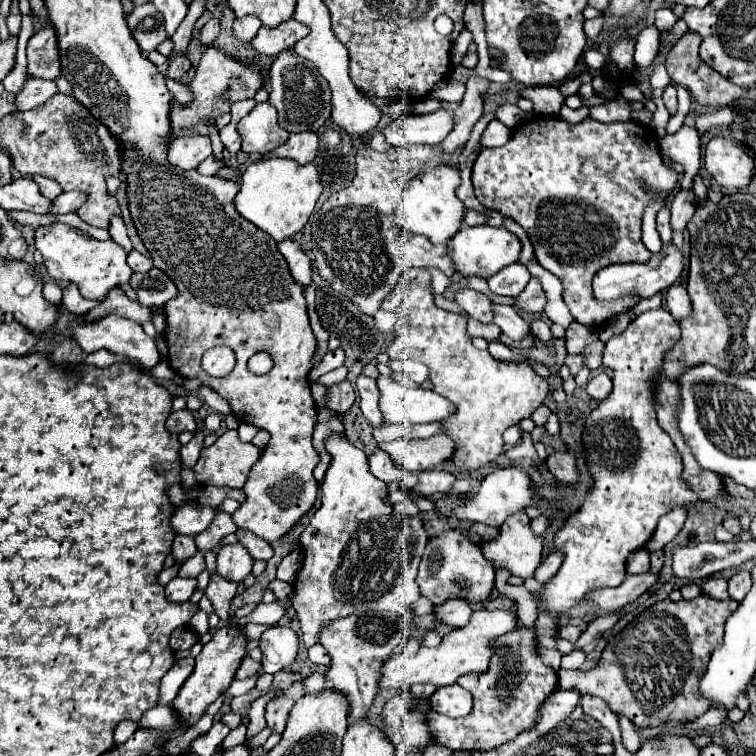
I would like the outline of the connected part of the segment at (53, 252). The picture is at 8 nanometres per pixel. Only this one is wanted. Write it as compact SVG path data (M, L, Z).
M48 224L34 230L34 246L44 256L44 266L54 280L66 280L78 286L80 294L88 300L104 298L114 286L128 284L132 270L126 264L126 252L112 240L100 242L86 236L80 228L68 224Z

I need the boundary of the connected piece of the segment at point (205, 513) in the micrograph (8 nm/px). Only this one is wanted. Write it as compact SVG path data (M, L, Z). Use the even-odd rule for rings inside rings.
M184 504L184 506L174 510L170 522L172 522L172 528L176 530L176 534L196 536L196 534L204 532L212 524L214 516L216 516L216 512L212 508L208 508L208 506Z

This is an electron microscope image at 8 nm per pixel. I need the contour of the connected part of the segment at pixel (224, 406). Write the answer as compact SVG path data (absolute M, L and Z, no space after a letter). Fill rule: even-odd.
M202 386L200 390L198 390L198 396L214 410L214 412L218 412L218 414L222 414L222 416L228 416L228 414L232 414L232 408L230 408L230 404L218 394L218 392L214 392L212 388L206 388L206 386Z

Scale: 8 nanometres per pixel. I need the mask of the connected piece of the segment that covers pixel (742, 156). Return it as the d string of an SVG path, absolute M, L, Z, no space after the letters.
M722 134L708 142L704 166L726 192L746 188L754 176L754 158L748 156L748 148L740 142L730 142Z

